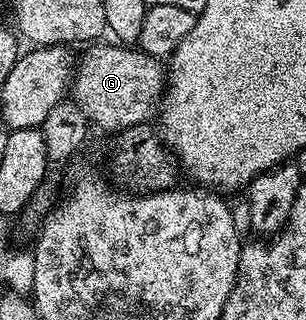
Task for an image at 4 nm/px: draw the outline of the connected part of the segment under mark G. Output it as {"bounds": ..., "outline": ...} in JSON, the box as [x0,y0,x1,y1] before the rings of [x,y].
{"bounds":[71,43,167,134],"outline":[[[108,43],[93,46],[98,48],[91,49],[85,61],[76,65],[71,96],[94,129],[102,128],[116,134],[125,128],[146,123],[149,115],[158,111],[167,87],[167,68],[158,57],[148,56],[136,47]]]}

